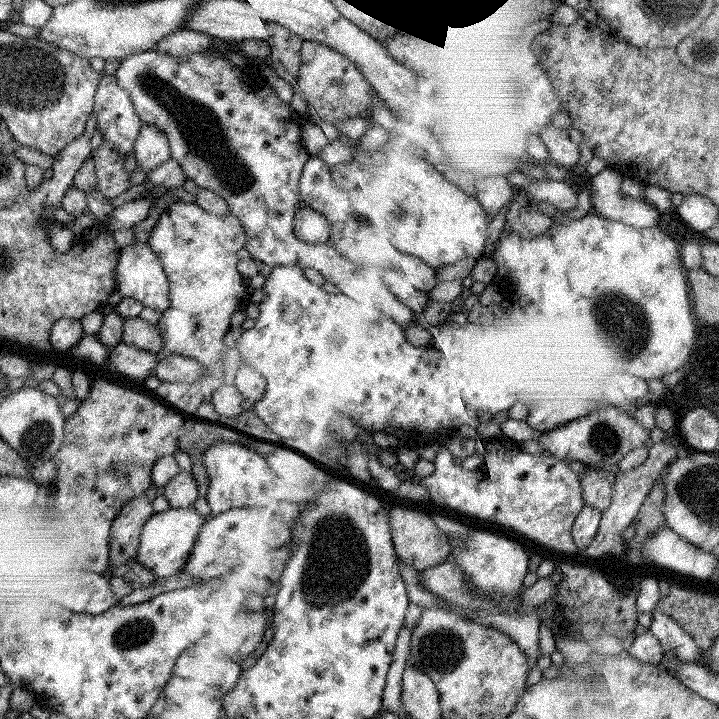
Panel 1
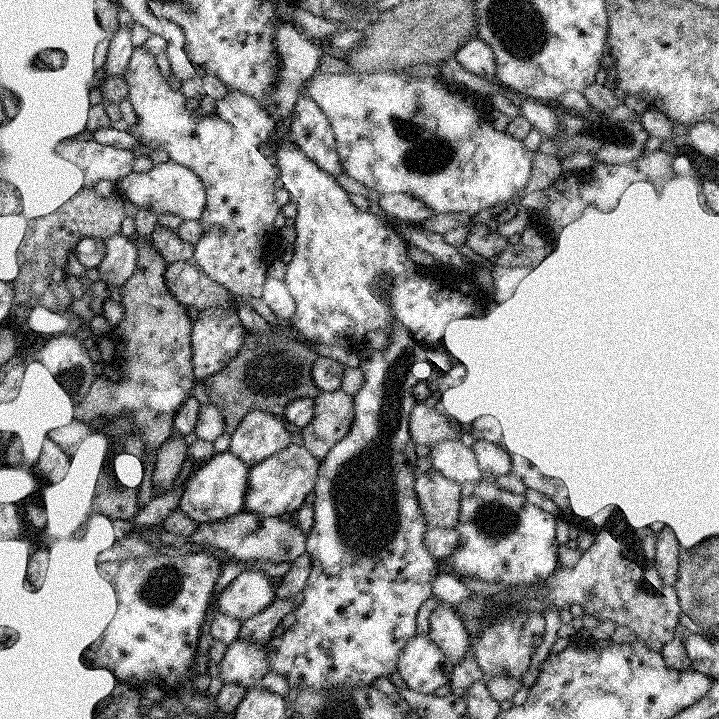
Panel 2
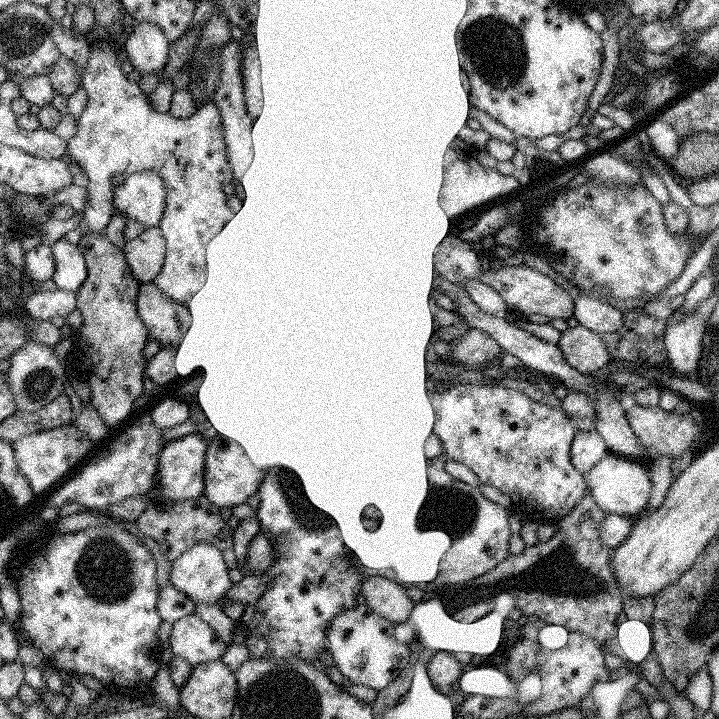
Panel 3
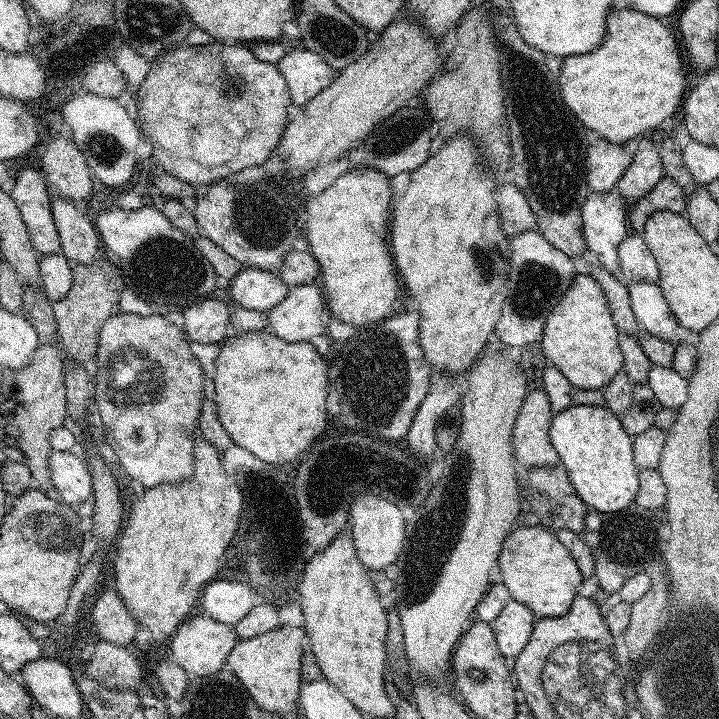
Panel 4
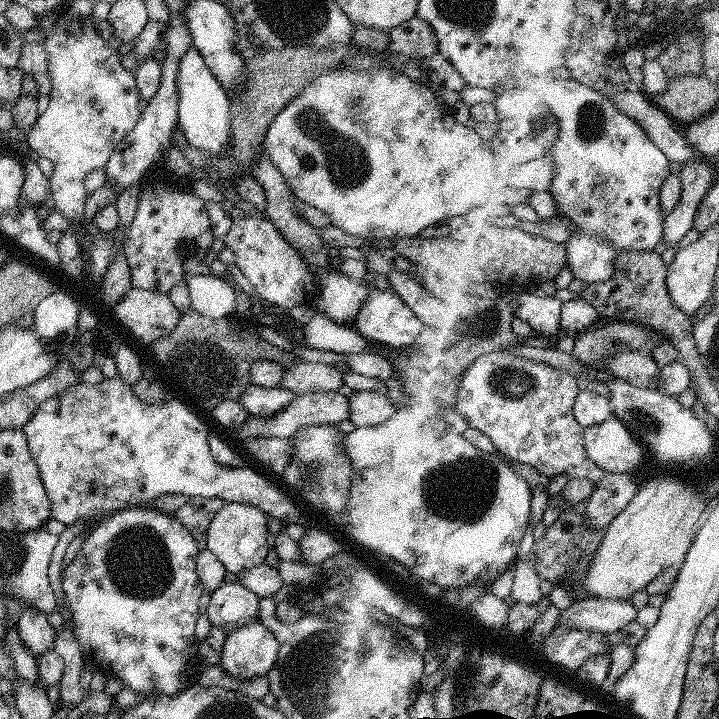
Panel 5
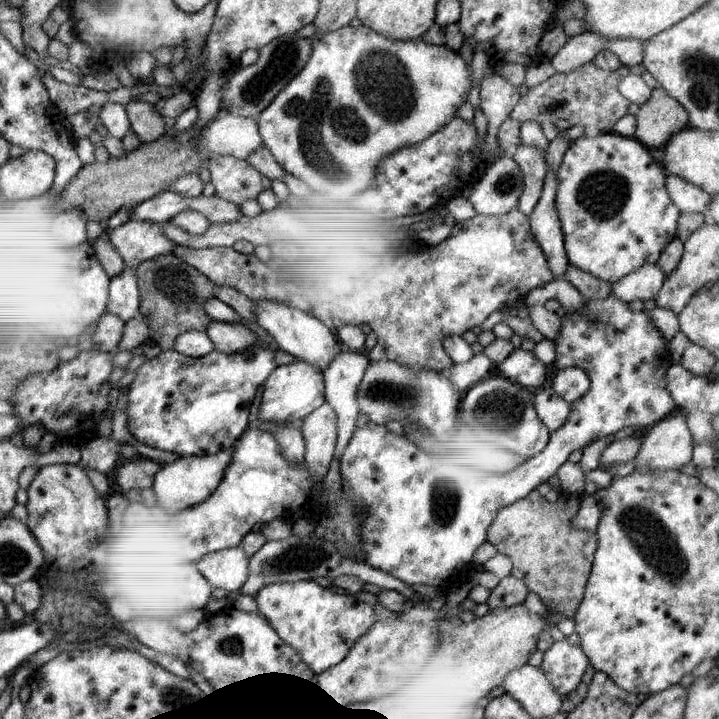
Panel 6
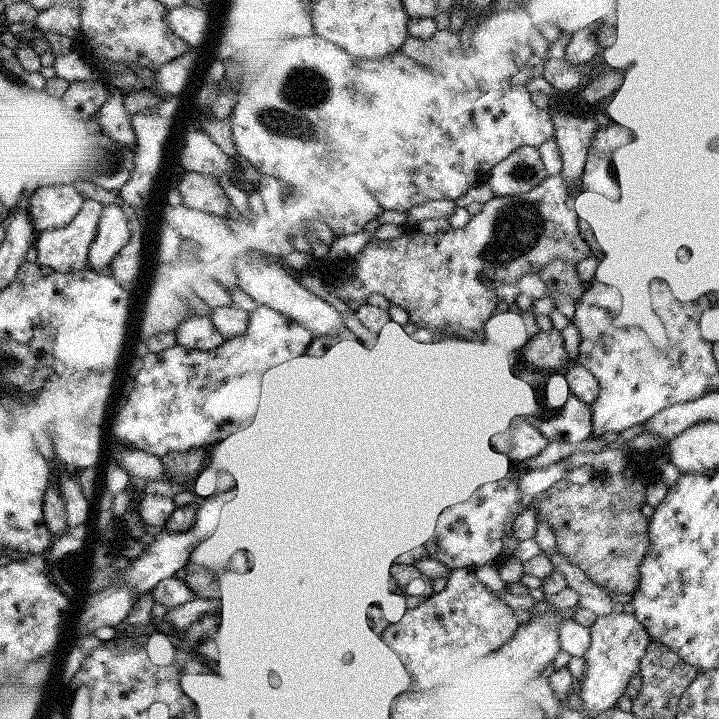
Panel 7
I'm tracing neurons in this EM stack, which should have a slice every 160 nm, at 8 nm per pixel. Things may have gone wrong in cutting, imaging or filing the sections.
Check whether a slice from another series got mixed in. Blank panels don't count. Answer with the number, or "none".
4

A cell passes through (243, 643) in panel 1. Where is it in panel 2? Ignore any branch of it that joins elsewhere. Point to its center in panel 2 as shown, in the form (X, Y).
(295, 583)

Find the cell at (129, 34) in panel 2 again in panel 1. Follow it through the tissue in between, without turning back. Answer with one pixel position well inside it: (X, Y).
(10, 289)

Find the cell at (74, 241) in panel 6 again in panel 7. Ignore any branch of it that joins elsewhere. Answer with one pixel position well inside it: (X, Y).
(115, 232)

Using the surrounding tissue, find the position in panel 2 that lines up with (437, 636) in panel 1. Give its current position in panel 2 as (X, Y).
(465, 594)

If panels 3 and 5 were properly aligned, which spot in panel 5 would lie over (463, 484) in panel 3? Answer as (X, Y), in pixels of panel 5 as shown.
(476, 454)

